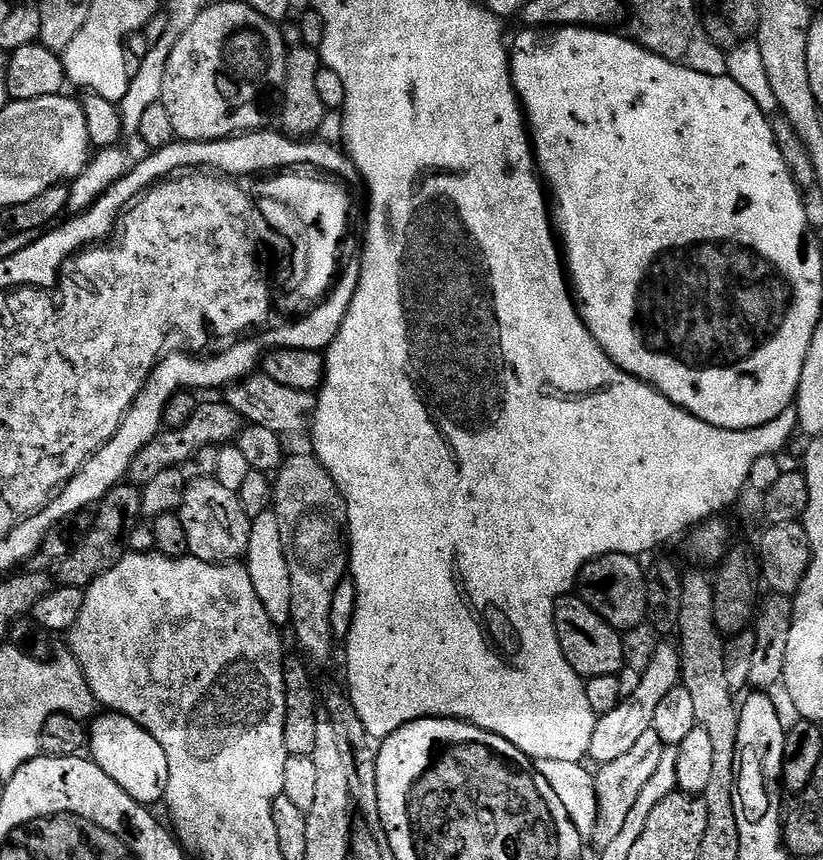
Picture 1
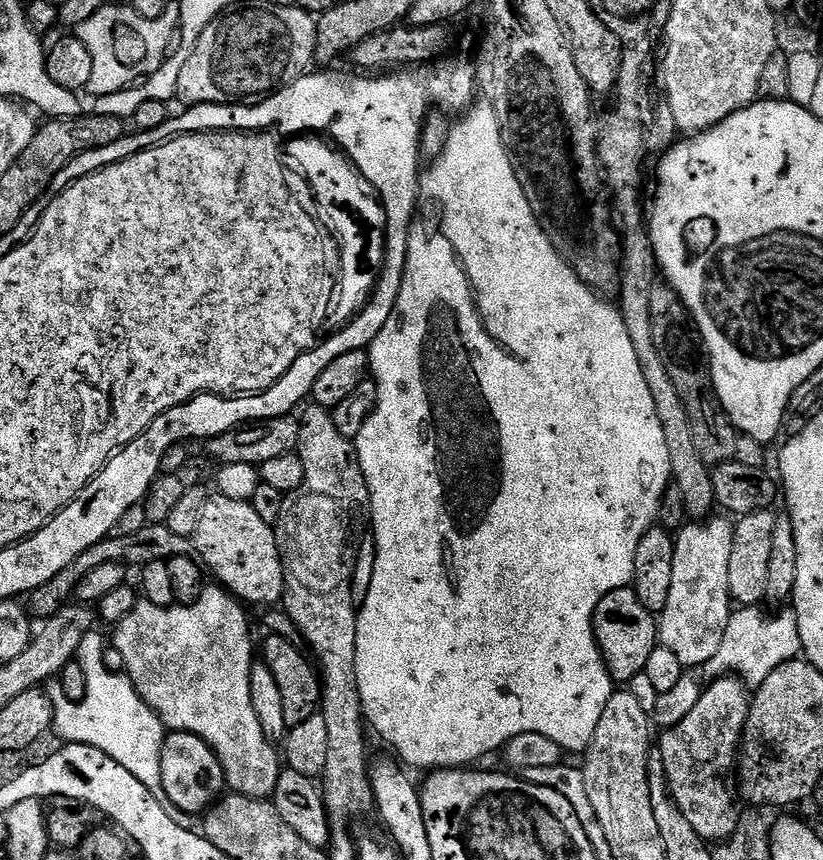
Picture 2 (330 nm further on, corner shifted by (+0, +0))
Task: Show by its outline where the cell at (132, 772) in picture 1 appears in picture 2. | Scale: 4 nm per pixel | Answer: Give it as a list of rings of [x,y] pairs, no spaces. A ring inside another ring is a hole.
[[[172,732],[165,737],[162,750],[162,786],[171,807],[199,817],[221,799],[226,781],[220,759],[206,741],[189,732]]]

